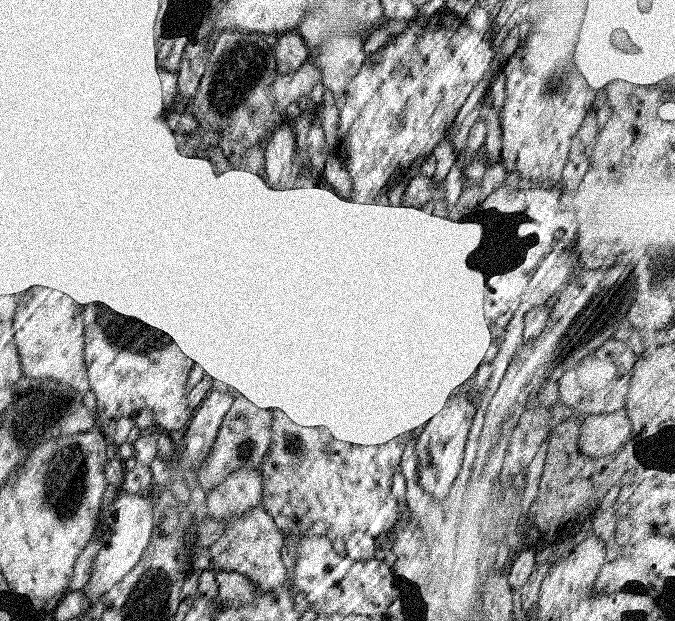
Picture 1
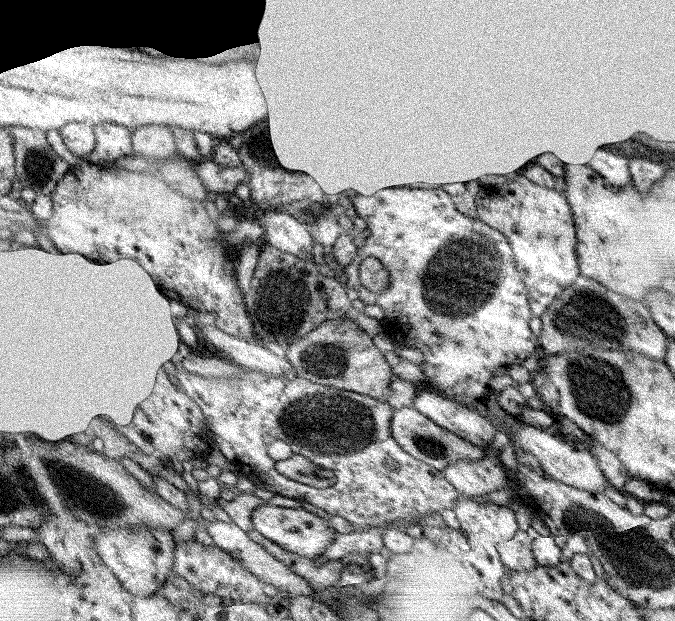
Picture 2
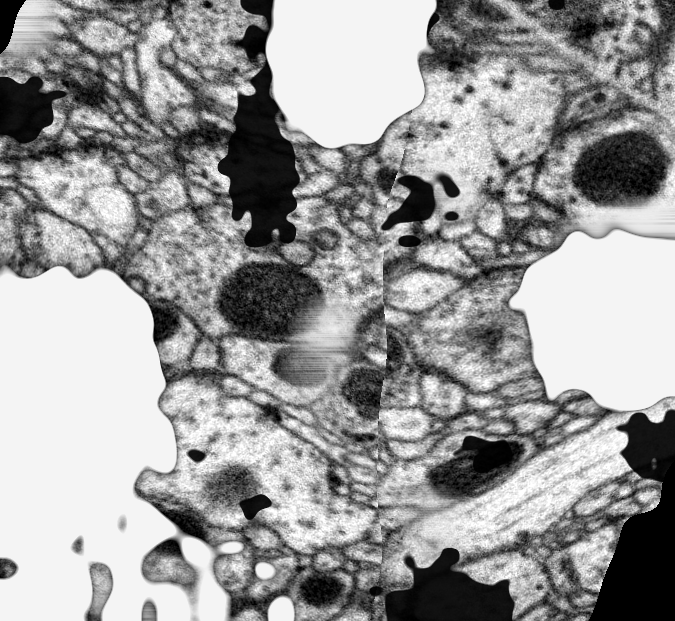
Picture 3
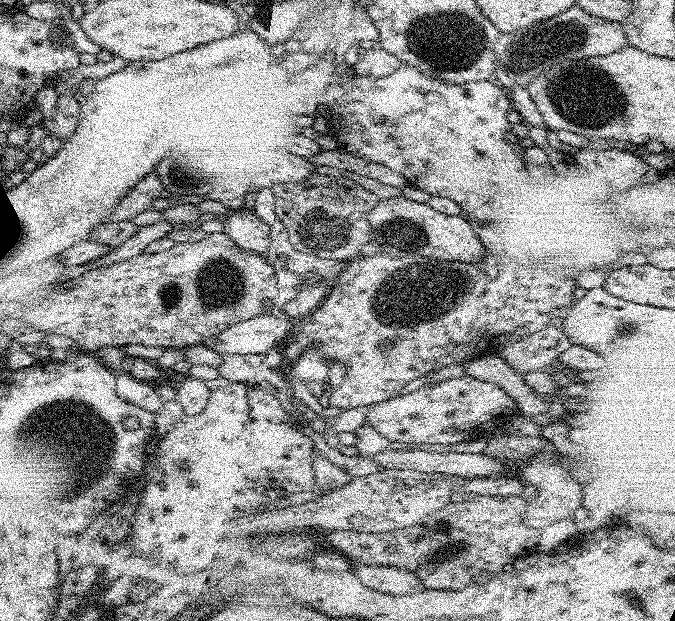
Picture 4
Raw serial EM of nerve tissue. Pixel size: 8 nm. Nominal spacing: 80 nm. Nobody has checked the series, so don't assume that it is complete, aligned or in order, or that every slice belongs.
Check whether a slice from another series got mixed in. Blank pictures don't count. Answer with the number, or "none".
none

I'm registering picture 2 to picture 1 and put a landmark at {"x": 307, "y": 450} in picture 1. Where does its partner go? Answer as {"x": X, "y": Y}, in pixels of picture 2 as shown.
{"x": 385, "y": 471}

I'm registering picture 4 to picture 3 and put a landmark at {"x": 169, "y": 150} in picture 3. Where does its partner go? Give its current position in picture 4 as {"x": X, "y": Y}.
{"x": 525, "y": 401}

